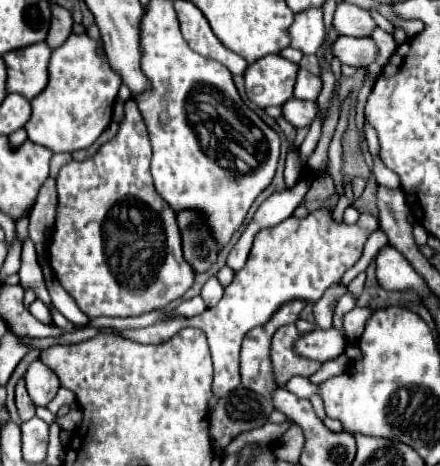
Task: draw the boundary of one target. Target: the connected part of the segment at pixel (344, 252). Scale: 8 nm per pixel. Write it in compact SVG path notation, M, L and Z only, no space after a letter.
M317 209L305 219L289 217L279 225L263 229L255 235L253 249L245 267L235 273L231 285L225 287L223 299L215 307L205 309L197 317L167 317L143 329L99 329L99 333L113 333L139 343L163 343L185 327L197 327L205 331L215 369L213 393L215 397L223 397L235 391L241 383L239 351L243 337L251 329L265 325L271 319L271 315L275 315L275 311L279 311L279 307L283 307L285 303L315 303L329 285L337 283L343 277L343 273L359 261L367 237L377 227L377 219L367 213L363 213L355 225L333 223L331 213L327 209Z

